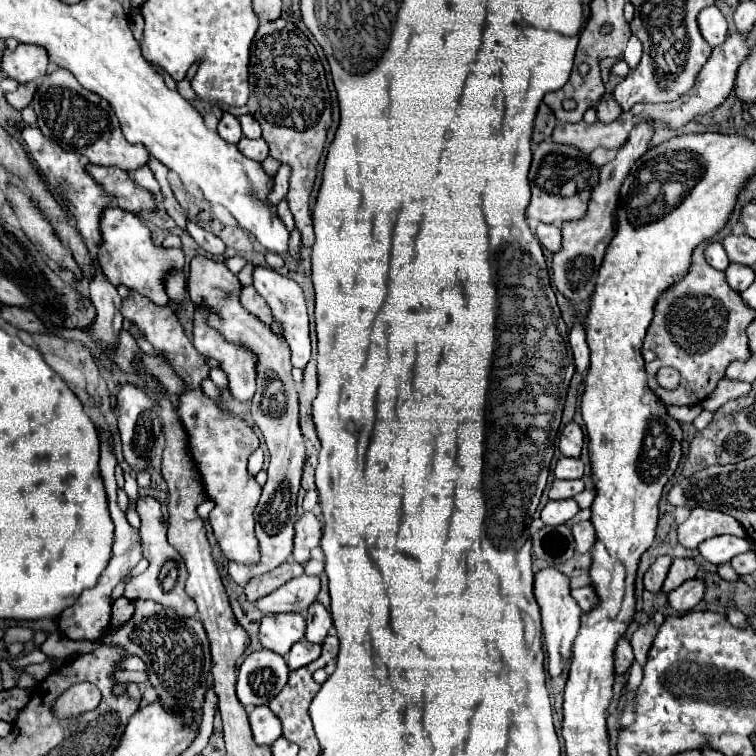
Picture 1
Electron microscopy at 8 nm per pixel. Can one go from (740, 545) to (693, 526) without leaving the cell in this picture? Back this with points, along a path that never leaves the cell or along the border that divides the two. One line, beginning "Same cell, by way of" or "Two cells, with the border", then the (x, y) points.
Two cells, with the border (698, 549), (698, 547), (701, 545), (701, 542), (707, 541), (709, 540), (709, 538), (714, 538), (715, 536), (733, 535), (738, 537), (746, 537)

